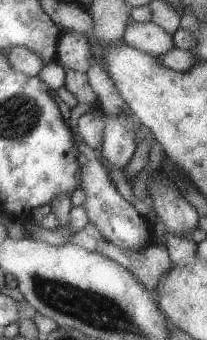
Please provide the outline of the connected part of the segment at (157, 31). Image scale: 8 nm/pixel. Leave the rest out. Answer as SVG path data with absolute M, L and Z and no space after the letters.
M132 22L125 29L123 40L133 48L152 57L170 53L176 46L173 36L154 22Z

